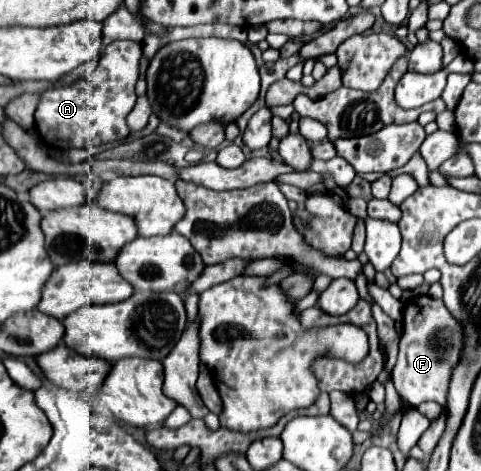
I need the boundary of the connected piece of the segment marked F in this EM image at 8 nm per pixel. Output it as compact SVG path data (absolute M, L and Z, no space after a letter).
M417 295L403 309L403 335L399 341L399 359L393 367L393 383L401 399L411 407L425 401L435 401L439 405L447 403L449 383L453 369L461 361L465 347L465 329L457 317L443 305L441 299L429 295Z

